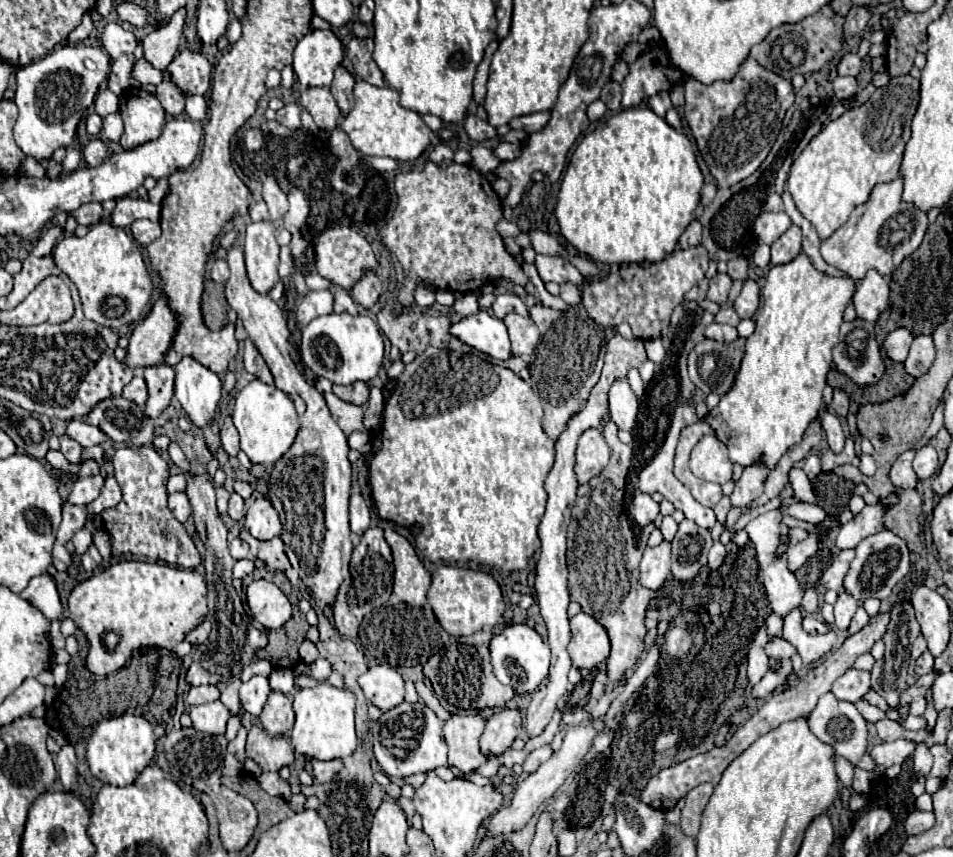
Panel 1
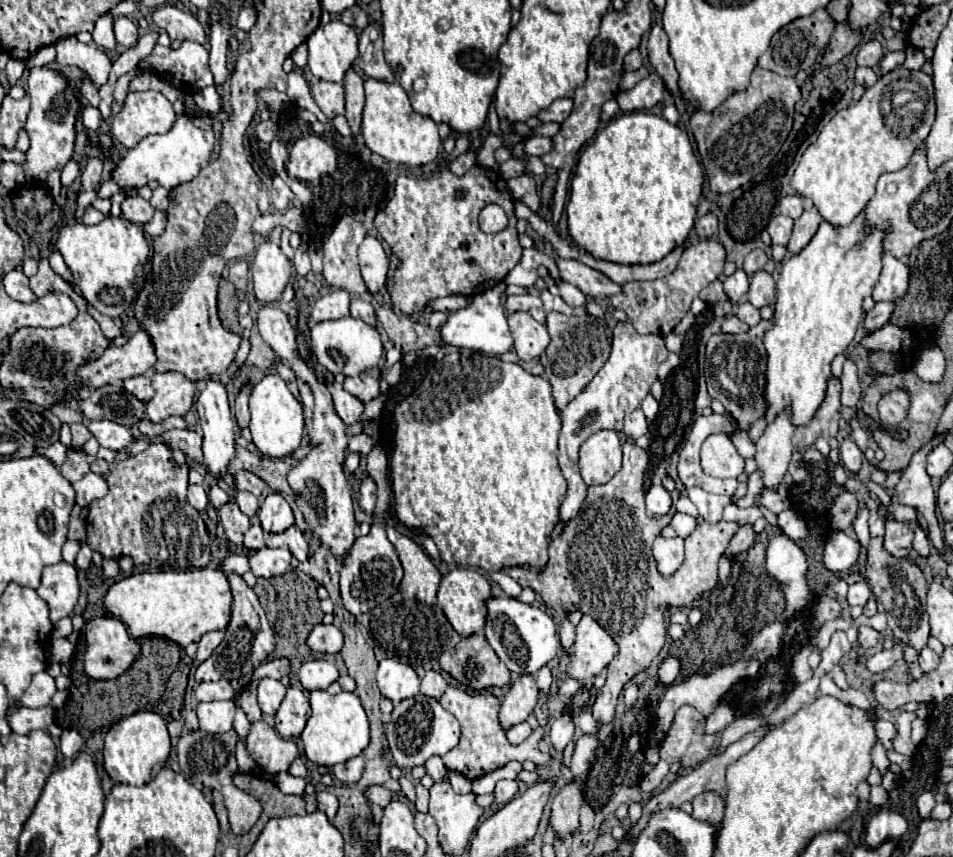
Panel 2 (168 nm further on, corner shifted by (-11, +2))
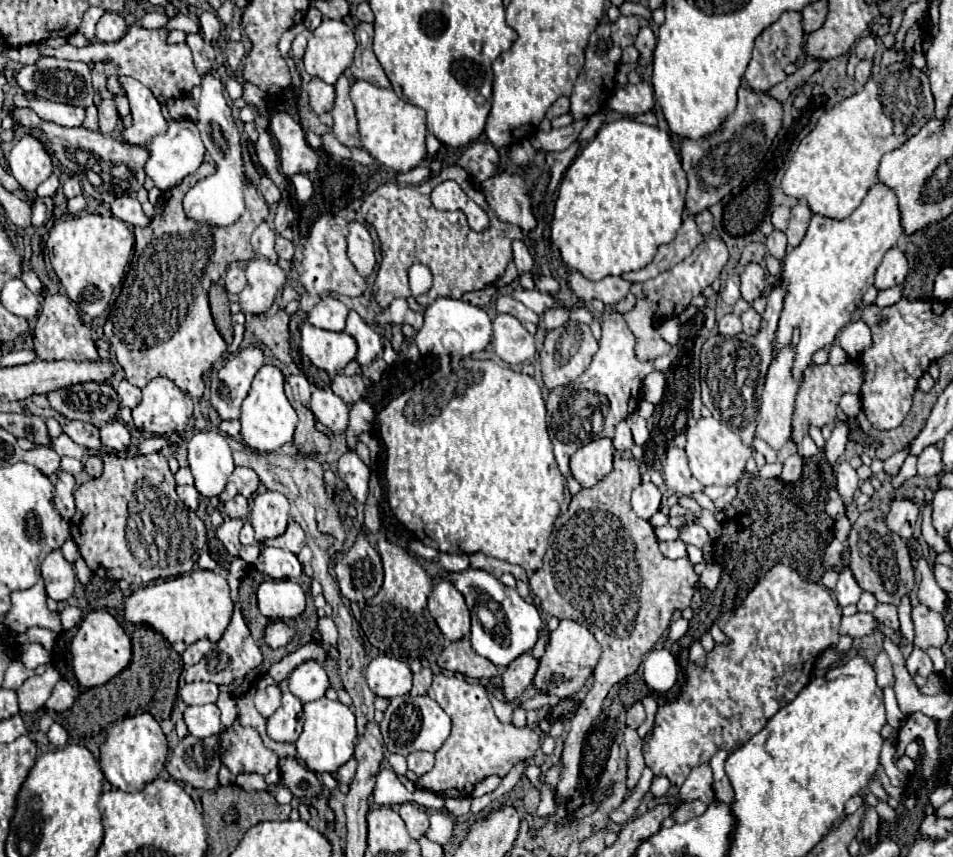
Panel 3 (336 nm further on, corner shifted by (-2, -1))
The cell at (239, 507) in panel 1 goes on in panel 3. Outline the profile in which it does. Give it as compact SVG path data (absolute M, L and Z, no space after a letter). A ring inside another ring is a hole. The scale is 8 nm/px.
M236 496L236 498L232 498L232 500L228 500L226 504L224 504L224 512L226 512L226 516L230 516L230 518L240 518L240 520L244 520L244 518L248 518L248 500L244 498L244 496Z

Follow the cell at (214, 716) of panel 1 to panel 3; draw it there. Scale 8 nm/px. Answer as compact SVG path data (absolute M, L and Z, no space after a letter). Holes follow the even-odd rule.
M216 704L188 706L184 710L184 722L188 726L188 732L196 738L208 738L222 732L220 710Z

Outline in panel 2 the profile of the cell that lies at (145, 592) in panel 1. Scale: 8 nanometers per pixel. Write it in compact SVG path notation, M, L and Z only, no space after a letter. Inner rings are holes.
M220 568L143 571L111 585L103 597L103 605L105 613L121 619L135 639L155 635L187 647L193 641L197 643L207 631L227 627L231 617L231 589Z

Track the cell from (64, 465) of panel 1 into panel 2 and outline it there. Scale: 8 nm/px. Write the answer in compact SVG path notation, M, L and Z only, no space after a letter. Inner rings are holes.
M53 443L51 447L47 447L47 449L37 449L43 457L47 457L47 459L51 459L57 467L61 467L65 461L67 461L67 451L69 451L69 447L65 447L63 443Z

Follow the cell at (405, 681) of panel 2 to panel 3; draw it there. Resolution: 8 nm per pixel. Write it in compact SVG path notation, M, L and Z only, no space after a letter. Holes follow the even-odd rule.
M378 656L366 668L366 682L376 696L406 696L412 688L412 670L398 658Z

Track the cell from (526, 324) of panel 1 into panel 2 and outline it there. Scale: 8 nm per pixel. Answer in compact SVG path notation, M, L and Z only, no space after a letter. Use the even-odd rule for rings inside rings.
M529 313L509 315L509 327L515 339L515 351L523 361L533 361L543 355L549 345L549 333L543 323L537 323Z

